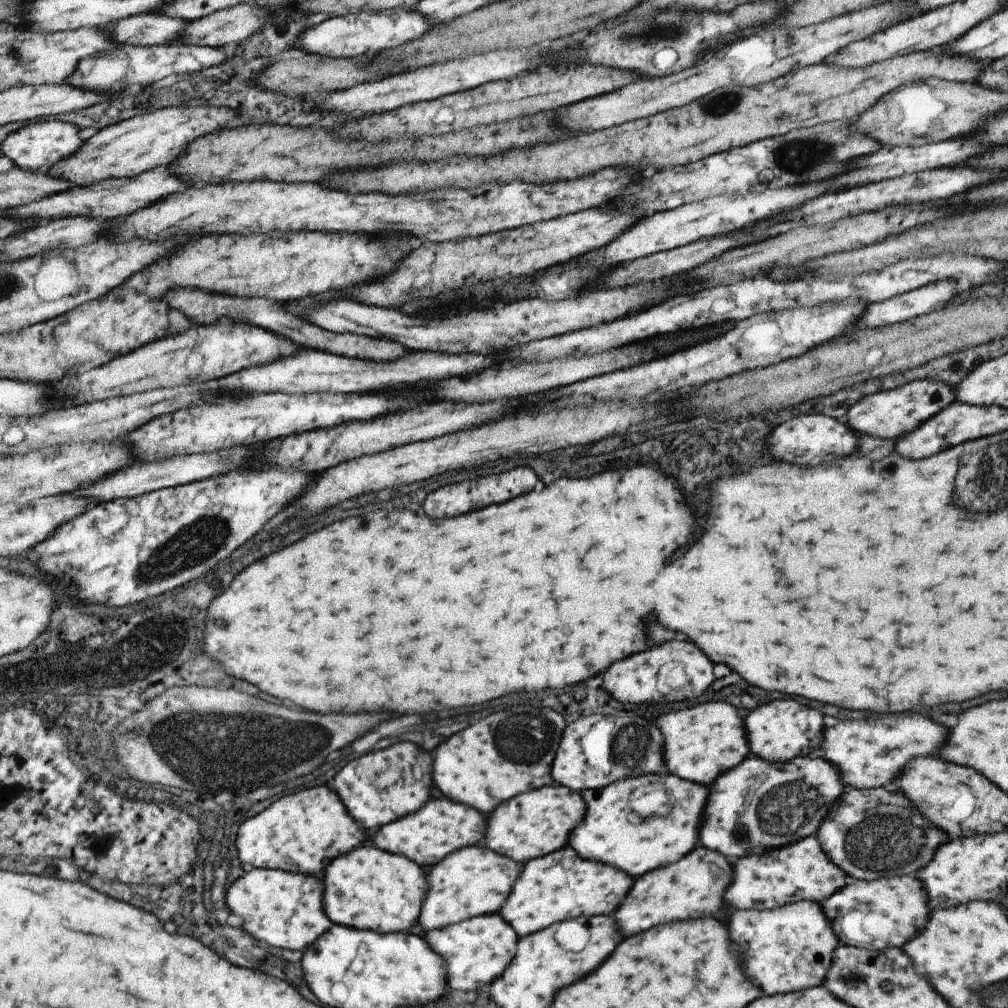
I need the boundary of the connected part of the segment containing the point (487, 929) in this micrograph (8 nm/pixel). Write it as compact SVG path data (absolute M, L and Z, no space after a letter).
M500 913L472 917L450 925L448 928L431 930L426 935L428 944L432 944L432 948L436 948L436 952L440 952L444 956L445 973L447 974L449 988L463 991L486 989L493 983L494 979L499 979L516 954L519 938L520 936L515 928L512 928L512 925L504 920Z

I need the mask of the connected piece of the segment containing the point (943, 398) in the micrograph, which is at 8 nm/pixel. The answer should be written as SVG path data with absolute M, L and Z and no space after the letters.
M916 380L910 384L896 387L890 392L880 392L868 398L862 398L848 409L843 419L858 434L882 437L883 439L899 439L916 430L923 422L954 403L956 391L940 380Z

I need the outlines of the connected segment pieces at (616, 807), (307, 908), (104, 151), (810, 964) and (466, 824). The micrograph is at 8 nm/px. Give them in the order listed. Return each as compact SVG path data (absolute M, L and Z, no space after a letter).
M644 774L604 788L583 790L581 795L587 814L572 832L568 845L588 860L600 860L630 876L642 876L678 862L696 846L709 788L672 774Z
M247 868L247 874L239 877L226 891L226 902L231 913L244 918L243 928L257 941L266 946L278 946L278 948L290 948L290 950L302 950L312 946L318 936L322 936L332 922L324 914L322 904L322 882L312 875L293 873L280 869L254 869Z
M174 106L156 109L154 112L141 112L135 117L100 129L86 139L76 152L44 171L54 178L85 187L106 179L137 177L156 167L166 168L185 151L191 140L212 131L222 131L222 124L230 119L241 118L238 112L234 112L236 110L232 108L214 106Z
M801 900L773 909L738 910L730 918L730 938L738 944L744 960L744 972L764 988L764 994L786 994L817 987L825 981L831 967L836 948L840 946L839 936L831 927L818 901Z
M434 798L424 804L424 808L411 815L403 816L394 822L385 824L374 834L374 846L404 854L410 860L418 862L420 866L434 866L450 852L476 845L486 836L486 818L464 804L456 804L448 798Z

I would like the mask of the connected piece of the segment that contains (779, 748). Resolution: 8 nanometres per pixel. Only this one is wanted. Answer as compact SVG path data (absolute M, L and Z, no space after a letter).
M776 700L744 714L746 736L750 753L771 763L790 762L796 757L806 757L821 746L824 738L824 714L818 708L798 704L796 700Z

